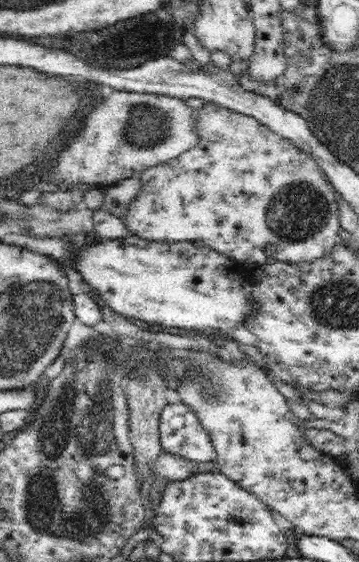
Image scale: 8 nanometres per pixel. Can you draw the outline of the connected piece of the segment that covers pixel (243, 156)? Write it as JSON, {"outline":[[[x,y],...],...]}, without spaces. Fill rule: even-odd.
{"outline":[[[215,102],[205,103],[203,107],[195,110],[191,109],[191,117],[189,127],[192,127],[192,135],[196,137],[191,147],[181,151],[179,155],[171,157],[171,159],[155,163],[151,167],[145,167],[141,171],[139,175],[142,184],[141,191],[125,207],[124,222],[130,234],[135,234],[145,242],[194,242],[200,239],[205,246],[228,255],[229,258],[233,258],[238,262],[253,261],[258,264],[273,259],[279,261],[290,260],[293,263],[303,259],[313,260],[315,257],[323,255],[328,248],[341,240],[339,234],[337,234],[341,225],[337,217],[336,200],[333,192],[331,192],[326,173],[319,167],[312,155],[305,153],[291,140],[274,133],[267,125],[261,124],[254,117],[223,107]],[[267,245],[275,247],[271,257],[265,251]]]}

